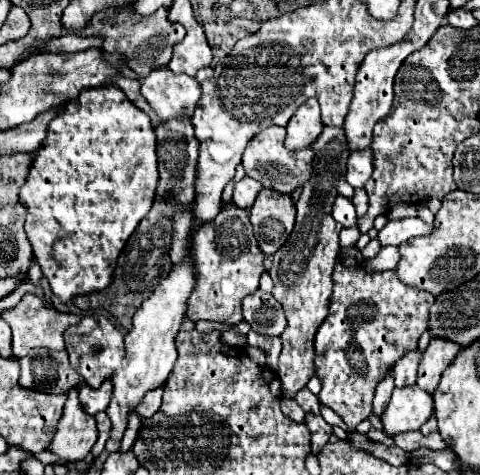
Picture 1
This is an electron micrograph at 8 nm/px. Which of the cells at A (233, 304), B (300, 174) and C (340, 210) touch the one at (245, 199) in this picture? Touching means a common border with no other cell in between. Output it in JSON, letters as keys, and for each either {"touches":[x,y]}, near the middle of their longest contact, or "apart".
{"A":{"touches":[239,207]},"B":{"touches":[255,180]},"C":"apart"}

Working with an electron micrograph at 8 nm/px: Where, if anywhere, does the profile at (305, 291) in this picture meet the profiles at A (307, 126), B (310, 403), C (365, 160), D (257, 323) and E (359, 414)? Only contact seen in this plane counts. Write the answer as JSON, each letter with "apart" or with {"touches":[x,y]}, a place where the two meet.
{"A":{"touches":[317,137]},"B":{"touches":[299,391]},"C":{"touches":[346,164]},"D":{"touches":[275,298]},"E":{"touches":[326,316]}}

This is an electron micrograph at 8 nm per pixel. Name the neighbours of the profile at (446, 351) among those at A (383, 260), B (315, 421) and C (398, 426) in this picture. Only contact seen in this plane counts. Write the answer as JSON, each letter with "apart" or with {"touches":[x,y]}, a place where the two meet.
{"A":"apart","B":"apart","C":{"touches":[423,389]}}

